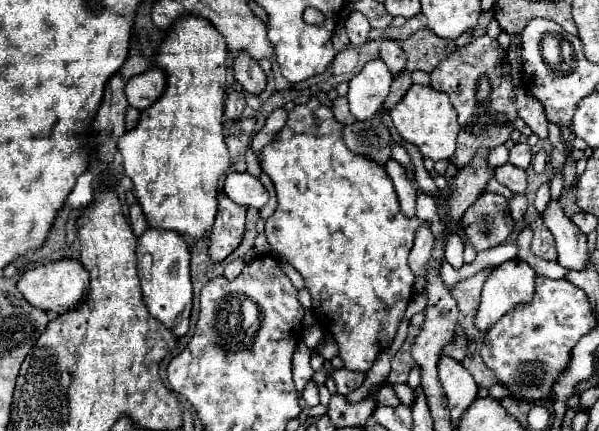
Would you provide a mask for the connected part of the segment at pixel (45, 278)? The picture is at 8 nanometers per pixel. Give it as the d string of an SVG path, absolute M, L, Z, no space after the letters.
M72 258L58 260L58 262L50 262L50 264L44 264L26 272L18 280L18 290L32 306L46 310L46 312L50 310L56 314L64 314L68 310L74 310L86 300L86 294L90 290L90 274L78 260L72 260Z

